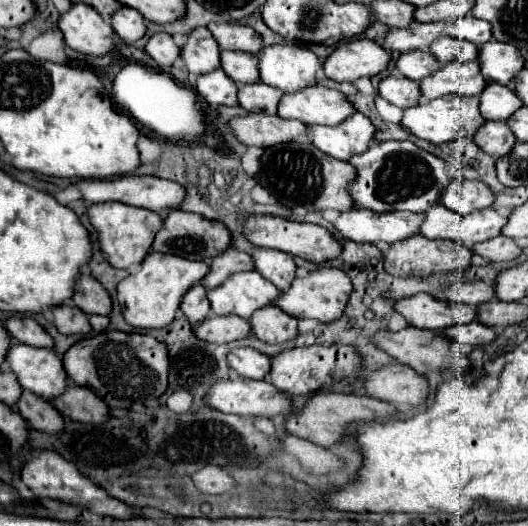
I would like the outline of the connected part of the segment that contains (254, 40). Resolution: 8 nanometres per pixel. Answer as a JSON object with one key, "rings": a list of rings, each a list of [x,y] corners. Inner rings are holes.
{"rings":[[[209,23],[207,29],[215,37],[221,49],[233,49],[233,51],[251,51],[257,53],[261,49],[261,37],[247,25],[239,23]]]}

